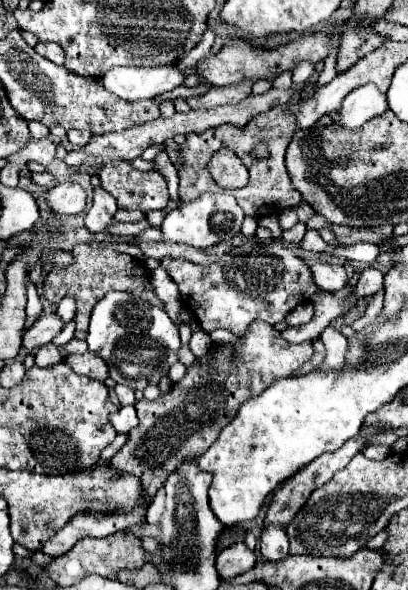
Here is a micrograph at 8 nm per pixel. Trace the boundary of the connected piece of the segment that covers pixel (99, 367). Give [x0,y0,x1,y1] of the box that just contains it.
[64,352,108,382]

